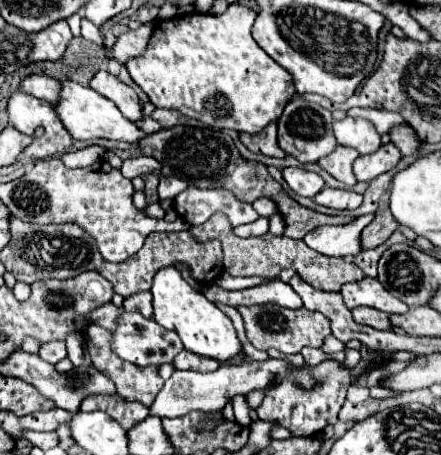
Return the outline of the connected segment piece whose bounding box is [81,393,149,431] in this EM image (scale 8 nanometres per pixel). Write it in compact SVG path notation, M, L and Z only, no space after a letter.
M89 395L81 403L83 411L105 411L113 417L125 431L131 429L135 423L143 421L149 415L149 409L141 403L131 403L121 395Z

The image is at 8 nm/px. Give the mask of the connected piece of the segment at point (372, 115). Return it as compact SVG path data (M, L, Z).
M355 107L355 109L349 109L347 111L349 117L363 117L367 121L371 121L379 133L389 133L391 127L395 125L401 125L405 123L401 115L392 111L387 111L384 109L369 109L369 107Z

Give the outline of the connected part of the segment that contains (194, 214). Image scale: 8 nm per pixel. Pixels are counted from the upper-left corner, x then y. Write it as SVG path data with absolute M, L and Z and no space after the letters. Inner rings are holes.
M187 187L183 193L179 193L173 199L173 209L189 225L203 225L213 213L219 211L229 217L233 227L251 223L259 217L249 203L237 201L235 195L225 189Z

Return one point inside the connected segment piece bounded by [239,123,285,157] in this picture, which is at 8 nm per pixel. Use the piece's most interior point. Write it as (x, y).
(265, 142)

